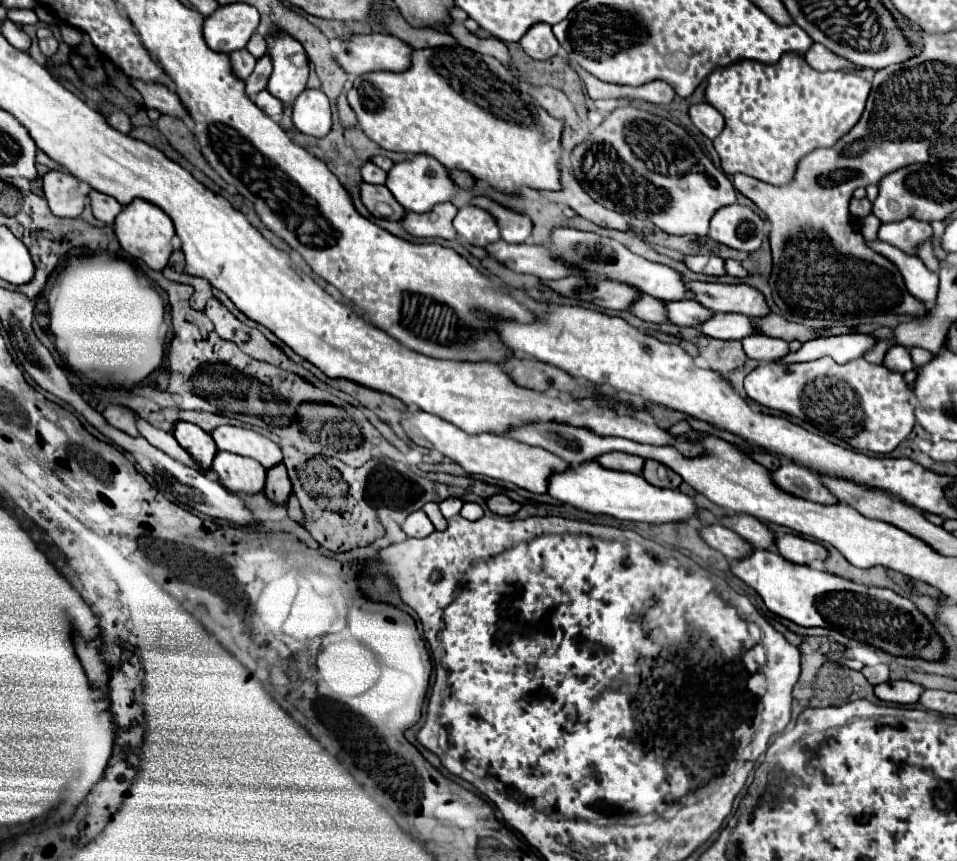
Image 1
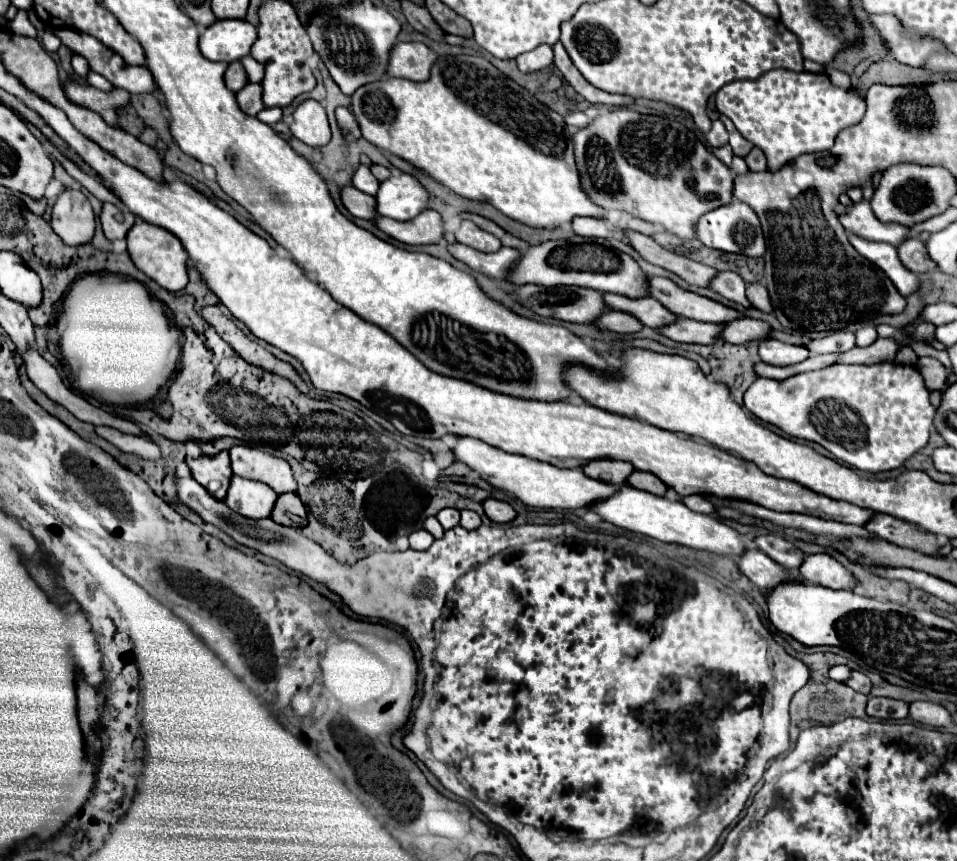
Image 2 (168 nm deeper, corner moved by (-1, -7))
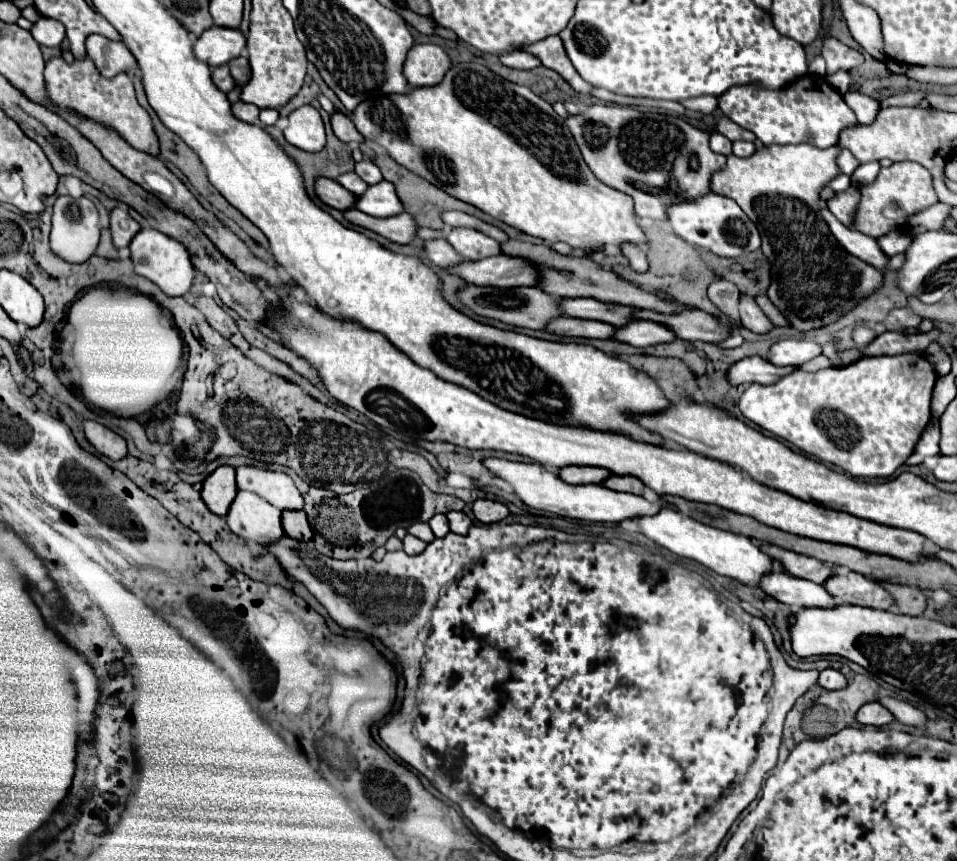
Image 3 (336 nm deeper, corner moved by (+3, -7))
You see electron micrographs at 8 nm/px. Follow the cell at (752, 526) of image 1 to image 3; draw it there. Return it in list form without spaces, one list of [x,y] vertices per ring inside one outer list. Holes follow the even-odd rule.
[[[764,544],[760,548],[762,548],[764,554],[774,558],[776,562],[780,562],[792,576],[798,576],[798,578],[804,578],[804,580],[810,580],[810,582],[816,582],[816,584],[822,584],[828,576],[832,576],[832,570],[826,568],[816,558],[796,554],[796,552],[790,552],[790,550],[782,550],[780,546],[774,546],[774,544]]]

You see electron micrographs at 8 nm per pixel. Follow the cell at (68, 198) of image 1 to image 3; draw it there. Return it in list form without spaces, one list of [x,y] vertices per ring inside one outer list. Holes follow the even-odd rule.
[[[58,196],[54,210],[52,210],[52,232],[50,232],[50,248],[54,254],[64,258],[66,262],[86,262],[100,240],[100,224],[98,224],[98,212],[92,200],[86,196],[72,198],[72,196]]]

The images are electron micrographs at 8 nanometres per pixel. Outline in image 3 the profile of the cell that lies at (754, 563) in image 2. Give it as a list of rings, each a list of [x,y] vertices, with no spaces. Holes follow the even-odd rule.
[[[768,572],[760,578],[760,588],[788,606],[818,606],[830,608],[834,606],[834,598],[820,586],[808,580],[800,580],[788,572]]]

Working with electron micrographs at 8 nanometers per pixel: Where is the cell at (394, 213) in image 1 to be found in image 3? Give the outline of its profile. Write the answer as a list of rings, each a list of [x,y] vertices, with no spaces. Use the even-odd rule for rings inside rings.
[[[318,178],[316,180],[316,194],[320,196],[320,200],[336,210],[346,212],[348,208],[356,206],[356,196],[348,190],[344,190],[336,180],[328,180],[328,178]]]

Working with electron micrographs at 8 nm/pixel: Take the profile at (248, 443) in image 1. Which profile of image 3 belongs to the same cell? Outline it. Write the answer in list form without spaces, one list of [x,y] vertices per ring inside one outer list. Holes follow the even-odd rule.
[[[238,466],[236,484],[240,490],[256,492],[280,510],[300,510],[304,506],[302,494],[286,472],[256,466]]]

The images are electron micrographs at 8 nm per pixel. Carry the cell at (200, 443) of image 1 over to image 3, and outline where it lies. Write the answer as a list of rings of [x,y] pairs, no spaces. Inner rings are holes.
[[[218,466],[212,474],[202,482],[202,500],[210,512],[224,516],[236,496],[236,480],[232,466]]]

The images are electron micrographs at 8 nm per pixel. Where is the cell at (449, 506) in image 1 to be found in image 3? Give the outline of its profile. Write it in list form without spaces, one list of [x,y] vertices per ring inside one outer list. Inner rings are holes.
[[[436,514],[430,522],[430,528],[432,528],[432,532],[436,534],[436,538],[442,538],[442,536],[446,536],[448,532],[450,532],[450,528],[448,528],[448,518],[446,518],[446,514]]]

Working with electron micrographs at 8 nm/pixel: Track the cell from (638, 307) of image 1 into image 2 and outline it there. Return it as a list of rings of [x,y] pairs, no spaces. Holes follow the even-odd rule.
[[[604,312],[594,320],[600,330],[610,330],[618,334],[634,334],[642,330],[642,324],[636,324],[632,316],[624,316],[624,312]]]

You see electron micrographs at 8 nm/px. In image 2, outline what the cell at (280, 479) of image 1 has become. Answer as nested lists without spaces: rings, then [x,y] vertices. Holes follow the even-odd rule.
[[[284,494],[284,496],[278,496],[278,500],[276,500],[272,520],[282,526],[304,528],[308,524],[308,514],[296,494]]]

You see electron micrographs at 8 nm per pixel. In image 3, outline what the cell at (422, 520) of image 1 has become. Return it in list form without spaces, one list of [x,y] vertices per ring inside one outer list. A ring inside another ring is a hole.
[[[406,534],[406,538],[404,538],[404,552],[406,554],[420,554],[420,552],[424,552],[424,548],[426,548],[426,542],[422,542],[420,538],[416,538],[412,534]]]

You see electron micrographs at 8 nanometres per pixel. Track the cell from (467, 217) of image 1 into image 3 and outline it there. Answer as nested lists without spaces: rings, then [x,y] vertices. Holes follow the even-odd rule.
[[[452,228],[446,236],[446,240],[466,258],[466,260],[482,260],[482,258],[488,258],[488,256],[496,256],[496,254],[502,254],[502,248],[500,244],[474,230],[474,228]]]

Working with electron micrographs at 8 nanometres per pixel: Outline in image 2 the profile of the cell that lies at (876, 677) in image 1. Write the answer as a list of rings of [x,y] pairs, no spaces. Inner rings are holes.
[[[852,672],[850,678],[848,678],[844,684],[848,684],[852,690],[862,692],[862,694],[868,694],[868,692],[872,690],[872,684],[870,684],[868,676],[864,676],[862,672]]]

